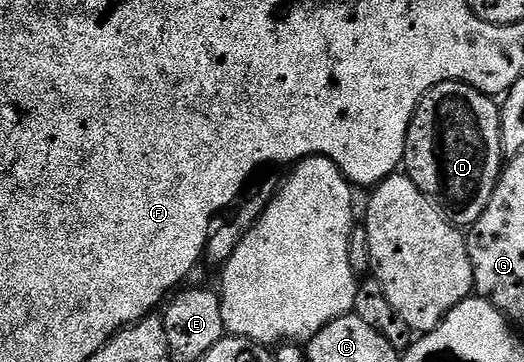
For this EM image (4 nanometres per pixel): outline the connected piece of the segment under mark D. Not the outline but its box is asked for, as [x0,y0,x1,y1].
[403,82,503,228]

